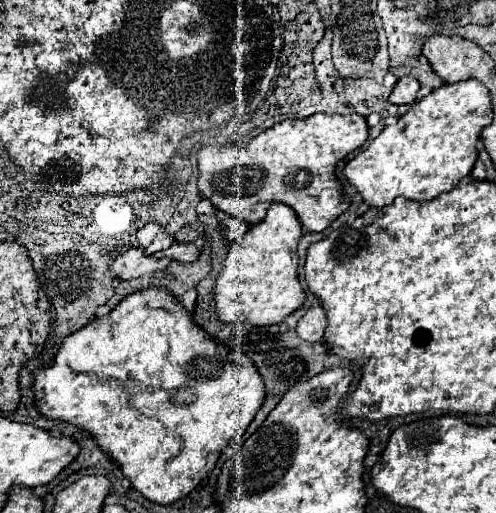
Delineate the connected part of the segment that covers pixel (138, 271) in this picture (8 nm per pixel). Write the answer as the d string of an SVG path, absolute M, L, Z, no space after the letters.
M128 249L124 255L120 255L112 265L110 271L118 281L128 281L136 277L144 277L148 273L160 271L170 263L170 259L154 259L144 255L142 249Z

